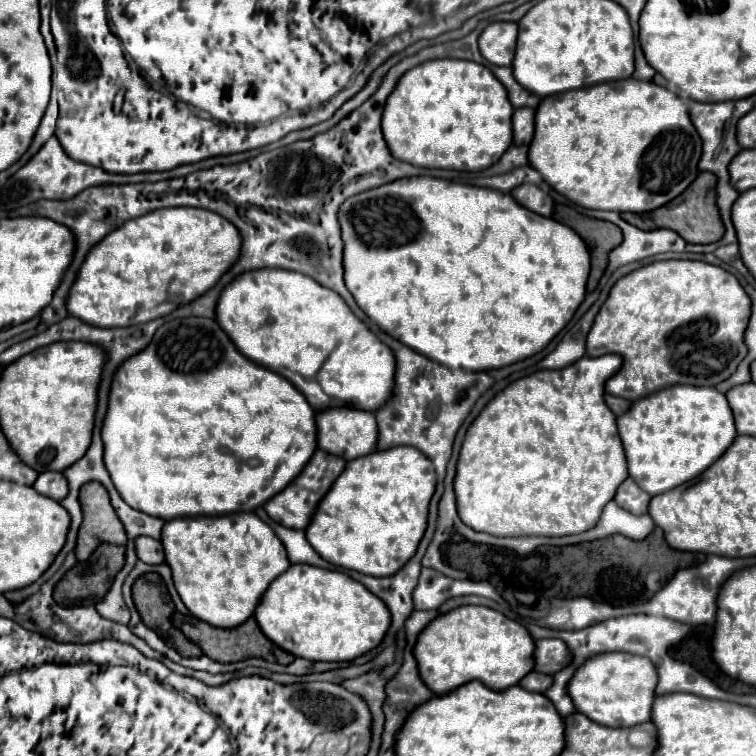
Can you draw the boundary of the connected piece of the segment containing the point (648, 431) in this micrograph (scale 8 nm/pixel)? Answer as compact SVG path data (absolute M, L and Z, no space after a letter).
M683 384L659 390L655 394L649 394L645 398L633 402L631 410L617 418L617 428L619 428L619 436L623 440L623 448L627 454L629 476L639 484L639 488L649 492L651 496L669 492L669 490L701 476L701 472L707 470L713 462L717 462L723 456L723 452L737 438L733 412L729 408L725 394L717 392L715 388L683 386Z

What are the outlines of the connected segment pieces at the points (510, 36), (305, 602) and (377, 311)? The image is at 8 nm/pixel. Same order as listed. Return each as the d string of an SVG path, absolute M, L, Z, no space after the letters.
M493 22L479 36L479 50L495 66L511 66L517 48L519 26L515 22Z
M295 564L263 594L255 620L263 634L297 658L311 662L351 662L377 648L391 624L387 606L343 572Z
M415 176L415 178L401 178L395 182L389 182L381 188L373 188L367 192L361 192L357 196L351 196L343 202L339 208L339 222L341 222L341 234L345 242L345 284L353 298L357 300L359 308L389 336L397 338L399 342L407 344L409 348L415 348L415 352L427 356L429 360L435 360L447 368L463 368L469 372L487 372L495 368L505 368L513 362L525 360L537 352L541 352L573 318L575 310L585 298L585 286L591 270L591 256L587 244L583 244L581 236L567 228L561 222L555 222L551 218L539 216L521 204L511 194L491 190L491 188L479 188L479 186L467 186L457 184L441 178L431 176Z

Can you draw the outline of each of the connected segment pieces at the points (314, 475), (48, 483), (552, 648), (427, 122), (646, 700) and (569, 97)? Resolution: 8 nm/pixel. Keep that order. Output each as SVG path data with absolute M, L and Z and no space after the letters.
M317 450L311 458L311 462L305 466L305 470L283 490L279 492L277 496L273 496L267 504L265 504L265 510L267 514L279 522L281 526L285 528L291 528L291 530L305 530L321 502L321 498L329 492L329 488L333 486L335 478L339 478L339 474L345 470L345 460L341 456L333 456L333 454L327 454L327 452L321 452Z
M43 472L43 474L39 474L33 488L37 492L41 492L43 496L49 496L57 502L63 500L69 492L69 484L67 484L67 478L63 476L63 472Z
M537 640L535 642L535 670L543 674L555 674L571 662L571 652L563 640Z
M429 60L407 72L391 92L383 112L383 134L391 154L403 162L423 168L449 168L475 172L493 166L513 144L513 106L505 86L487 66L469 60Z
M609 652L591 658L575 672L569 682L569 694L577 710L589 716L593 722L611 728L631 728L649 722L653 712L653 700L657 696L655 688L655 664L649 658L627 652Z
M627 78L627 80L615 80L615 82L603 82L603 84L595 84L589 88L579 88L579 90L569 90L563 94L553 94L541 100L541 104L537 106L537 116L535 116L535 136L529 148L529 164L541 172L543 180L557 190L559 194L567 196L569 200L573 200L575 204L583 206L583 208L593 208L593 210L615 210L615 212L651 212L661 208L663 204L671 202L673 198L677 198L699 174L697 164L701 158L701 138L691 122L691 118L687 120L687 106L667 88L657 86L653 82L645 82L645 80L635 80L635 78Z

